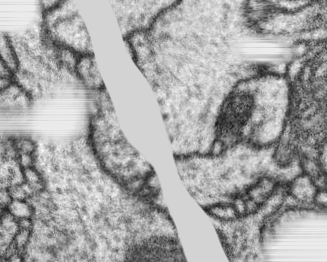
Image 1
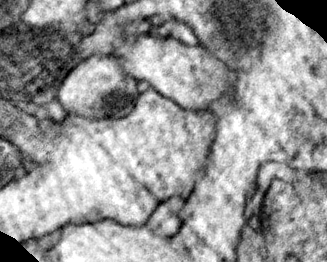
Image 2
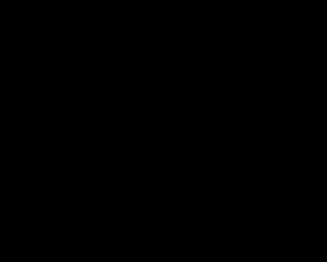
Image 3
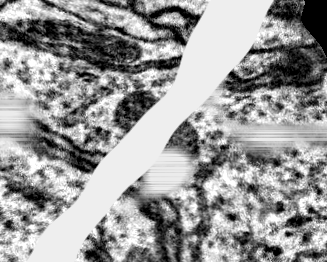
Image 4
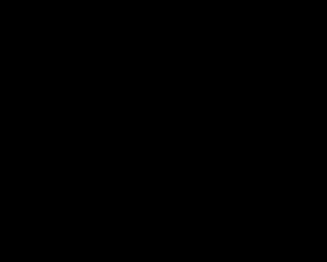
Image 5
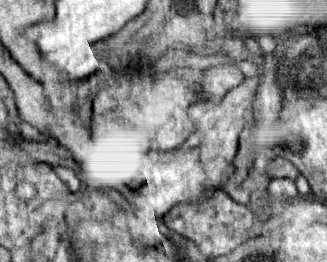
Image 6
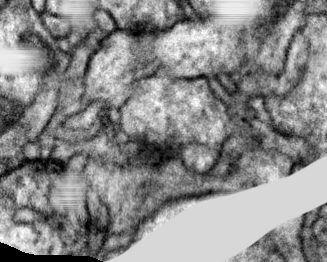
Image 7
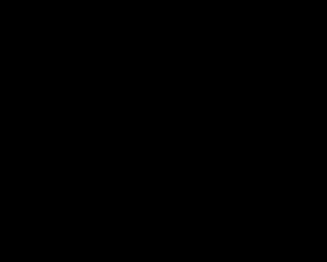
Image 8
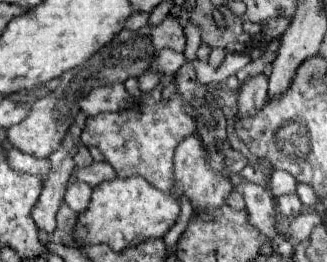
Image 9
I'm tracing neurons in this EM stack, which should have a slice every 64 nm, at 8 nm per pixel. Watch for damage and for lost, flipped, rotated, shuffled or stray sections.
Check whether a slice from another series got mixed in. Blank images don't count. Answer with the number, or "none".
4

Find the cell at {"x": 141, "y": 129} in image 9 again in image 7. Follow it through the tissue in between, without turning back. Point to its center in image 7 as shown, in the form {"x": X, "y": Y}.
{"x": 164, "y": 110}

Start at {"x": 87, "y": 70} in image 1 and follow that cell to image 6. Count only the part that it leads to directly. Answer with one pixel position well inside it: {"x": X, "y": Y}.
{"x": 108, "y": 100}

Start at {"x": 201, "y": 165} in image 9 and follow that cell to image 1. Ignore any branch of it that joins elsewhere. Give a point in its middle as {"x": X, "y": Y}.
{"x": 260, "y": 107}

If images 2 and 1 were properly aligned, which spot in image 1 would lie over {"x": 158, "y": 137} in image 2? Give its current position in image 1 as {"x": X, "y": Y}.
{"x": 181, "y": 114}

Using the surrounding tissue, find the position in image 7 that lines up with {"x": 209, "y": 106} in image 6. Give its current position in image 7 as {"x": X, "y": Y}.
{"x": 102, "y": 103}

